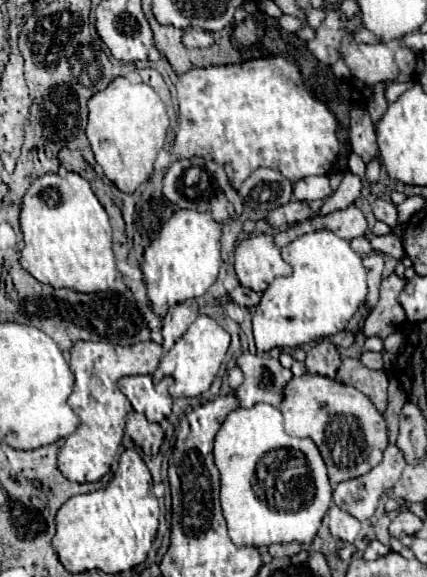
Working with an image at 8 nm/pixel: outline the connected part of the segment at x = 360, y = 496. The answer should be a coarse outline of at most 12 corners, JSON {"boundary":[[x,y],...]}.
{"boundary":[[396,445],[366,475],[334,489],[334,503],[366,521],[406,467]]}

